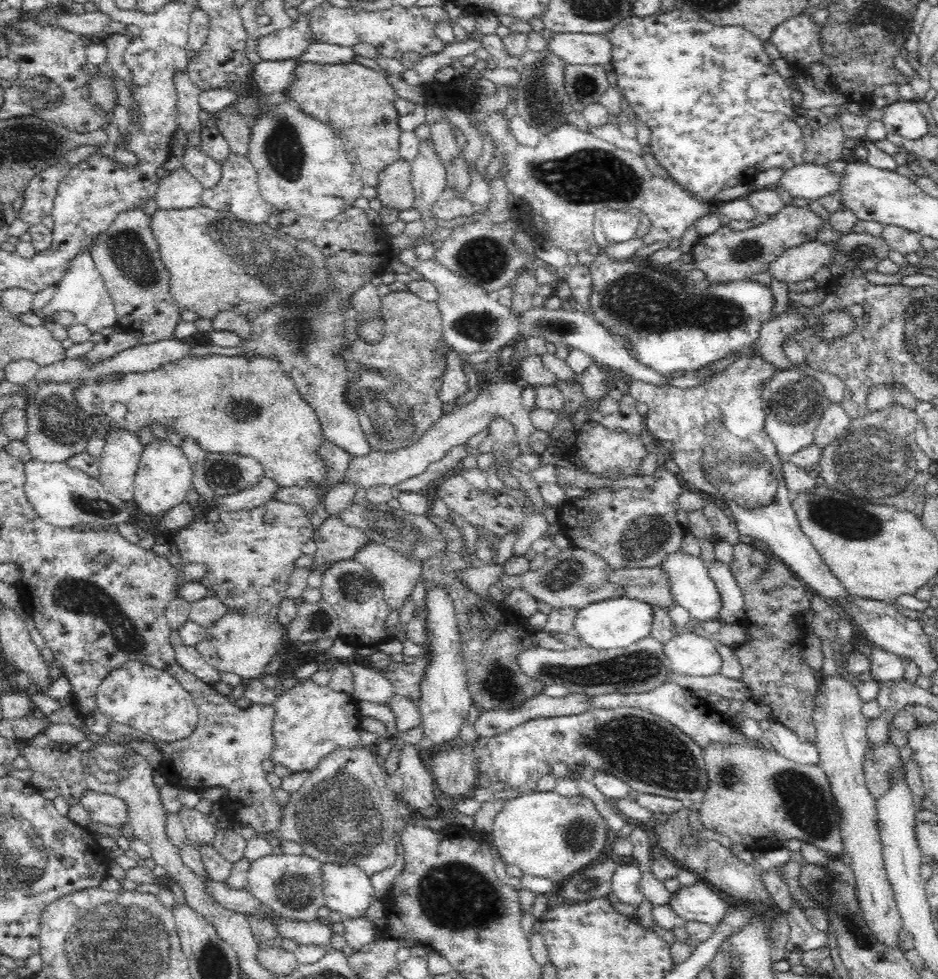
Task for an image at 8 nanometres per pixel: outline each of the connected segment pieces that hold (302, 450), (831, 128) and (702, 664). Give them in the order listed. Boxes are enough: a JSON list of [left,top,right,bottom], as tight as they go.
[[73,354,329,531],[803,114,846,166],[663,631,722,676]]

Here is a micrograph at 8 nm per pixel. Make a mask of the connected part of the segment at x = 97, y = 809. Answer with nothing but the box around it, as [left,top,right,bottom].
[79,789,128,829]

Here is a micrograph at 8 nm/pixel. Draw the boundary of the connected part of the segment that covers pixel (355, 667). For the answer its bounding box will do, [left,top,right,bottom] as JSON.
[343,659,394,706]

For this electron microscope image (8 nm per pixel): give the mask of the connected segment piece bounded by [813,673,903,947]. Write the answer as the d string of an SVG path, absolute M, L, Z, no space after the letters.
M839 674L820 677L819 690L815 699L813 719L817 736L814 744L820 753L820 764L829 778L829 785L840 821L840 835L843 852L850 858L854 871L857 897L862 909L862 917L872 931L876 941L888 947L898 947L898 933L903 928L903 920L897 907L895 894L884 869L882 841L877 823L877 798L866 786L863 762L868 750L868 719L862 714L863 702L856 686Z

